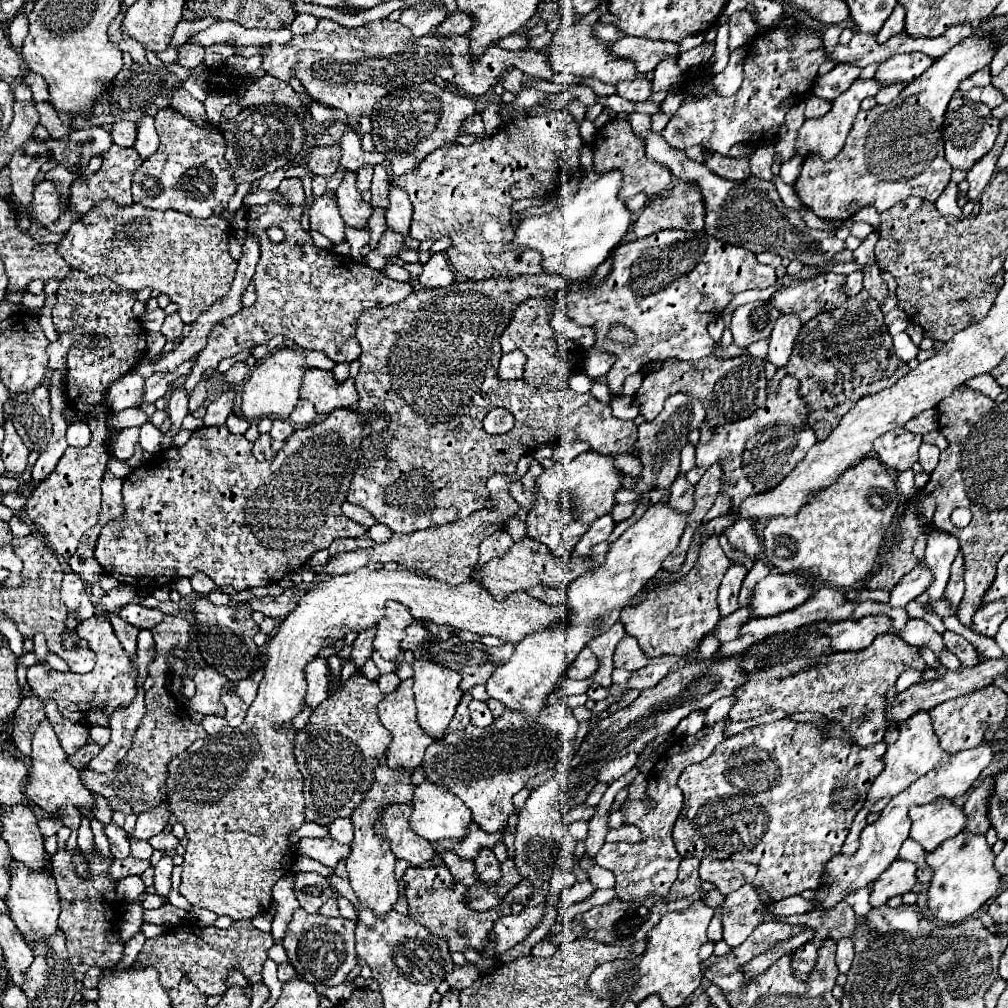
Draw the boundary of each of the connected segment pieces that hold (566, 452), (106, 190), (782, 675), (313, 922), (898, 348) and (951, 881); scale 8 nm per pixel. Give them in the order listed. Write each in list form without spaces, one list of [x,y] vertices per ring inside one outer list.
[[[565,441],[565,443],[559,443],[555,453],[553,453],[553,461],[557,463],[571,463],[579,453],[583,451],[589,451],[591,445],[589,443],[583,443],[583,441]]]
[[[113,145],[105,155],[103,155],[103,165],[97,173],[93,173],[89,179],[77,179],[71,186],[71,197],[69,208],[77,213],[87,213],[97,201],[103,199],[113,199],[119,205],[131,205],[131,181],[133,181],[133,173],[141,167],[143,159],[137,155],[135,149],[123,149],[119,145]]]
[[[807,627],[793,633],[773,635],[771,639],[749,647],[743,653],[743,669],[749,673],[749,679],[735,691],[737,703],[729,711],[731,721],[747,721],[777,709],[783,709],[789,715],[811,711],[839,721],[843,727],[847,727],[845,737],[859,745],[883,741],[887,731],[883,711],[885,693],[895,685],[903,671],[925,667],[919,647],[905,643],[893,633],[885,633],[879,635],[867,649],[857,653],[825,655],[827,651],[829,639],[807,633]]]
[[[297,909],[289,921],[287,933],[281,941],[289,963],[295,971],[313,985],[341,985],[351,969],[357,965],[355,953],[355,921],[341,919],[341,917],[325,917],[325,915],[311,915],[303,909]]]
[[[899,333],[899,335],[895,335],[895,337],[893,337],[893,343],[895,343],[895,353],[897,353],[899,359],[903,359],[903,361],[911,361],[913,357],[917,357],[919,347],[913,345],[913,341],[909,339],[907,333]]]
[[[961,831],[959,835],[945,839],[945,843],[927,855],[927,867],[933,871],[927,891],[927,907],[931,913],[945,923],[961,923],[979,911],[1001,885],[1001,875],[997,873],[993,861],[995,855],[983,835],[969,835]]]

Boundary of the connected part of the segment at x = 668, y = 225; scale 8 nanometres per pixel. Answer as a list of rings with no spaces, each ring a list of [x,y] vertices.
[[[679,183],[671,191],[653,197],[633,223],[635,237],[647,237],[661,229],[701,231],[705,205],[693,183]]]

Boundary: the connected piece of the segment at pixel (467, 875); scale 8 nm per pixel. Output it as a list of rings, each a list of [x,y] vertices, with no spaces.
[[[445,851],[443,853],[443,863],[447,865],[447,869],[451,871],[453,879],[465,887],[471,887],[477,883],[477,877],[475,877],[475,867],[473,867],[473,861],[465,861],[457,855],[453,855],[451,851]]]

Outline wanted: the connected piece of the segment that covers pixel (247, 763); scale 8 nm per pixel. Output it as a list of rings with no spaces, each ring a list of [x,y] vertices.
[[[363,567],[357,569],[355,573],[329,577],[319,585],[315,585],[311,591],[307,591],[301,597],[299,605],[291,611],[291,615],[287,615],[279,623],[277,633],[267,643],[269,659],[265,661],[265,677],[259,685],[257,699],[249,707],[245,721],[237,729],[225,729],[221,733],[207,735],[205,739],[195,741],[187,751],[177,755],[169,763],[167,803],[171,813],[185,827],[189,839],[183,855],[185,861],[183,861],[183,877],[181,877],[179,893],[191,905],[215,911],[217,915],[229,915],[231,919],[253,919],[255,915],[269,911],[273,885],[281,877],[291,873],[291,867],[295,863],[295,851],[287,835],[305,821],[303,777],[293,757],[295,729],[291,725],[291,719],[301,711],[303,697],[307,691],[303,669],[317,655],[321,647],[333,645],[337,639],[345,637],[351,631],[359,633],[367,627],[377,625],[387,601],[399,601],[407,605],[415,619],[431,621],[439,625],[441,623],[451,625],[457,631],[493,635],[511,643],[519,643],[521,639],[537,631],[547,631],[551,627],[565,627],[565,619],[569,617],[565,605],[551,607],[529,597],[527,593],[513,593],[507,599],[499,601],[473,581],[465,581],[453,587],[437,579],[423,577],[411,569],[371,571]]]

